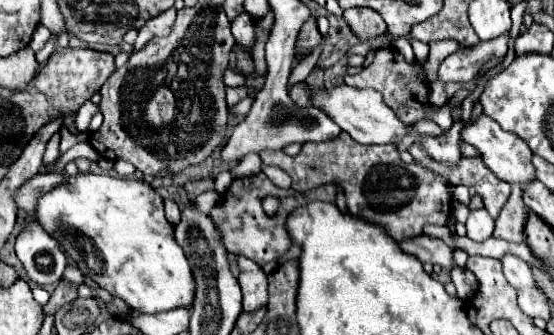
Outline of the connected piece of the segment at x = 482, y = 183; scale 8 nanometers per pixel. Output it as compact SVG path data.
M416 144L410 146L408 150L414 156L414 162L420 166L426 166L426 170L440 174L442 178L446 178L448 184L462 184L472 188L476 194L482 196L484 200L484 208L488 210L488 214L492 218L498 218L502 206L508 200L510 194L510 184L502 182L498 178L494 178L494 174L490 174L490 170L486 170L486 164L480 158L462 158L462 162L458 166L442 166L434 160L430 160L424 150Z

